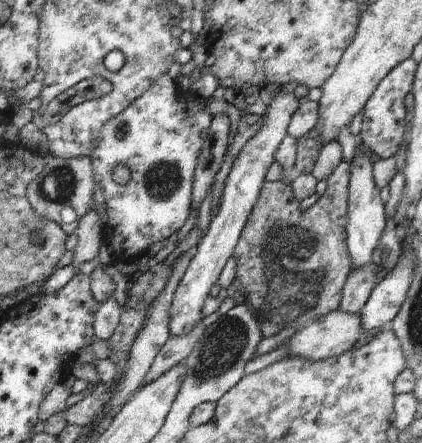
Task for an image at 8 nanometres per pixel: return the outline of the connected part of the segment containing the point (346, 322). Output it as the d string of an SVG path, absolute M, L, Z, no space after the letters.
M336 309L311 321L306 328L292 334L290 338L286 338L284 345L287 345L289 348L288 356L300 356L306 360L317 361L353 349L362 332L363 324L361 323L360 313L347 313Z

